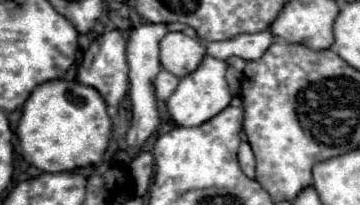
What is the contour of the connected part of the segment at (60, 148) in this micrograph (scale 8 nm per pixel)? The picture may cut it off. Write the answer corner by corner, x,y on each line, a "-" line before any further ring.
61,79
35,87
31,99
23,105
17,135
23,159
29,165
47,173
63,173
101,163
111,137
111,119
107,115
107,105
93,87

